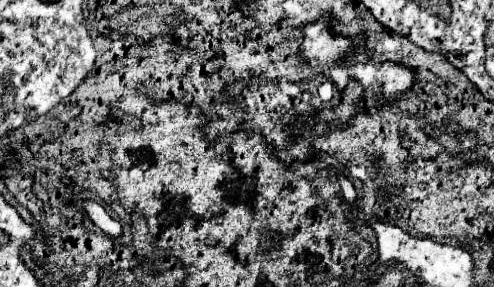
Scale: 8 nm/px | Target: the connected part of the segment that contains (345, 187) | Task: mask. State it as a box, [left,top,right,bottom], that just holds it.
[340,174,356,202]

